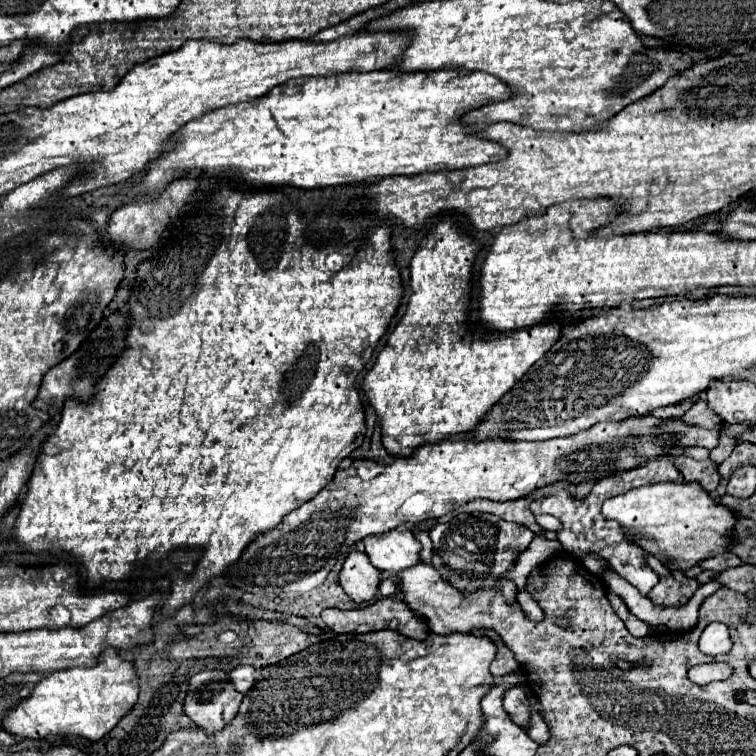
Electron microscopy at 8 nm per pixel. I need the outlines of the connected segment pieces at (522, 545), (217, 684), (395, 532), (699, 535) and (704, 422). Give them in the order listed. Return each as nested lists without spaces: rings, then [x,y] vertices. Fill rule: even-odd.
[[[456,514],[450,520],[438,522],[434,532],[430,532],[434,554],[432,566],[440,572],[444,580],[448,580],[456,590],[464,590],[466,594],[476,590],[502,590],[502,596],[508,604],[514,604],[516,584],[506,578],[506,574],[514,568],[516,558],[528,548],[534,534],[520,524],[498,520],[490,514]]]
[[[218,668],[216,670],[202,670],[202,672],[198,672],[196,676],[190,678],[188,696],[184,700],[184,714],[198,728],[202,728],[206,734],[210,734],[210,732],[222,730],[222,726],[236,716],[242,698],[244,698],[244,694],[234,688],[226,670],[218,670]]]
[[[400,524],[384,534],[374,534],[364,538],[366,554],[370,562],[382,572],[400,572],[418,562],[418,554],[422,550],[420,542],[414,538],[412,530]]]
[[[658,482],[632,488],[626,494],[608,498],[602,504],[602,516],[616,520],[630,542],[658,556],[670,570],[686,570],[704,558],[726,552],[726,532],[734,524],[734,514],[722,508],[696,482]]]
[[[700,398],[698,402],[694,402],[694,406],[682,416],[684,422],[688,424],[698,424],[702,428],[712,428],[714,424],[720,424],[722,420],[708,408],[708,402],[704,398]]]

